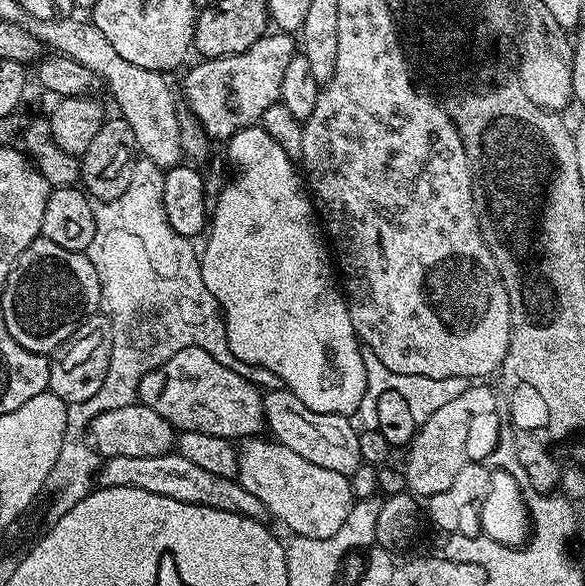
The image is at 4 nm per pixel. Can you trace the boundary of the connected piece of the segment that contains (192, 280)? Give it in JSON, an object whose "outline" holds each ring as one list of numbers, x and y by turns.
{"outline":[[139,157,136,158,133,165,133,181,129,181,129,189,125,189,125,193,121,193,121,197,117,197,108,203,96,202,95,209,95,232,93,233,93,241,87,246,85,254,91,258,93,265,97,269,97,277,101,281,101,297,103,298,101,304,102,314,107,316,108,321,113,325,113,353,109,361,109,373,105,373,105,381,101,385,101,389,97,389,97,393,93,393,93,397,89,397,89,401,81,401,80,403,73,403,67,409,67,424,65,425,65,437,61,441,61,453,57,453,57,461,53,461,53,469,47,478,47,487,63,487,63,492,56,497,51,503,52,520,65,517,65,513,69,513,69,509,73,509,73,505,77,505,77,501,81,501,87,495,88,491,92,490,93,480,96,478,97,472,101,466,101,456,95,449,94,443,89,438,91,430,91,423,97,417,101,417,101,413,109,413,109,409,121,409,125,405,136,402,137,392,141,381,145,377,145,373,149,373,153,369,157,369,157,365,161,365,165,360,171,359,173,353,181,353,181,349,186,347,200,347,205,349,217,361,221,361,221,365,231,367,233,373,244,375,256,387,262,389,264,392,281,391,284,390,281,377,277,377,277,373,273,373,273,369,265,367,254,367,245,361,241,361,233,355,233,349,229,347,229,337,227,336,227,322,223,319,223,312,220,308,219,302,213,297,213,293,209,293,209,289,205,289,205,281,201,277,201,255,194,247,196,244,192,240,187,239,181,233,177,233,177,229,173,229,173,225,169,225,169,217,165,217,165,205,163,204,163,176,165,174,164,168,159,167,153,161]]}

